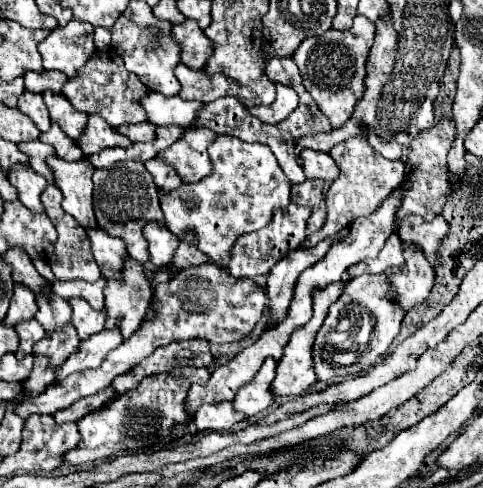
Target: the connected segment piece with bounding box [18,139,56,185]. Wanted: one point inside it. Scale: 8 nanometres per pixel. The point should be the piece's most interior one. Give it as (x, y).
(37, 151)

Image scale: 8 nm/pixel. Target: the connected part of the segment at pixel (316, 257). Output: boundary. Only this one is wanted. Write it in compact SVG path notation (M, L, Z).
M342 231L334 239L324 239L324 243L318 243L316 247L294 249L280 263L276 263L276 267L272 267L272 271L268 273L268 281L266 281L268 319L282 321L286 317L298 275L304 269L308 269L310 265L314 265L316 261L320 261L326 255L326 251L330 249L330 245L338 239L342 239L344 235L346 235L346 231Z

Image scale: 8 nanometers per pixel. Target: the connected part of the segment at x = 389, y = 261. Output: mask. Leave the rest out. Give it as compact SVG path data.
M392 233L386 241L386 245L382 247L380 255L376 259L368 259L358 263L356 267L348 267L348 273L354 275L362 275L362 273L384 273L390 267L400 267L404 265L404 249L402 249L402 241L396 233Z

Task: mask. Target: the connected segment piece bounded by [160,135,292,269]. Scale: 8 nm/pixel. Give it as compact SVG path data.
M218 135L208 153L212 157L212 173L198 183L182 183L170 195L160 197L160 203L166 227L176 237L192 231L200 251L218 267L226 269L234 241L244 233L266 227L272 221L272 211L288 207L292 183L266 145Z

